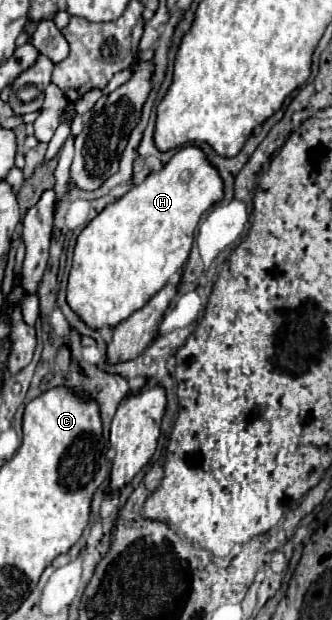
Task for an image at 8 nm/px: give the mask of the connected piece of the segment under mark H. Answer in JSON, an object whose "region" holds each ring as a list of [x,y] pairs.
{"region":[[[187,146],[187,148],[181,148],[165,166],[163,170],[159,172],[151,172],[139,186],[133,186],[123,198],[119,198],[117,202],[109,204],[97,218],[93,218],[85,230],[79,234],[77,238],[77,246],[75,246],[75,254],[73,254],[73,266],[71,266],[71,272],[69,272],[69,284],[67,284],[67,304],[71,306],[71,310],[93,330],[101,330],[105,326],[109,328],[115,328],[121,320],[129,318],[135,310],[143,308],[151,296],[155,296],[181,268],[183,264],[187,262],[189,254],[191,254],[191,246],[193,246],[193,232],[197,228],[197,222],[201,218],[203,212],[207,212],[211,206],[215,206],[219,200],[223,198],[223,182],[219,182],[219,174],[215,174],[215,168],[207,162],[203,150],[195,148],[195,146]]]}

